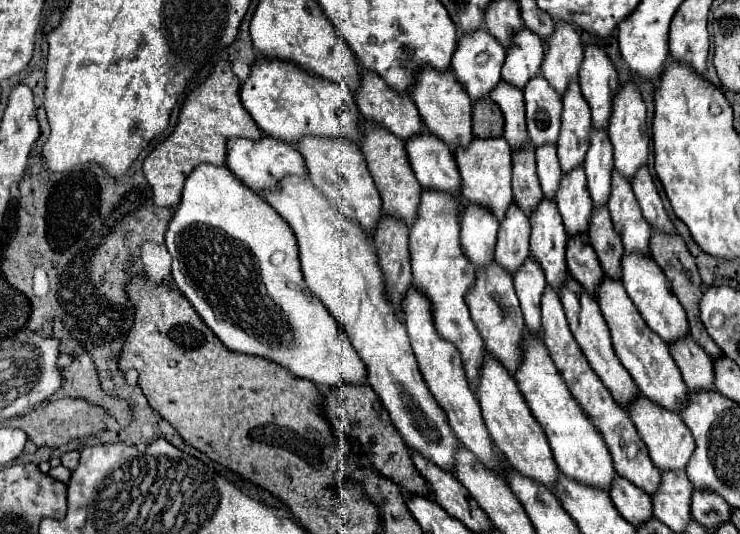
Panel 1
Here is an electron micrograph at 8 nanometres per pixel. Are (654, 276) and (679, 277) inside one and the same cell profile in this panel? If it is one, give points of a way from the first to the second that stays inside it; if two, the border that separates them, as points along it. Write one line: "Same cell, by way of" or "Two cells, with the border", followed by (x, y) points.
Two cells, with the border (650, 255), (664, 270), (666, 277), (672, 284), (672, 289), (678, 301), (680, 301), (684, 311), (686, 311), (689, 334)

